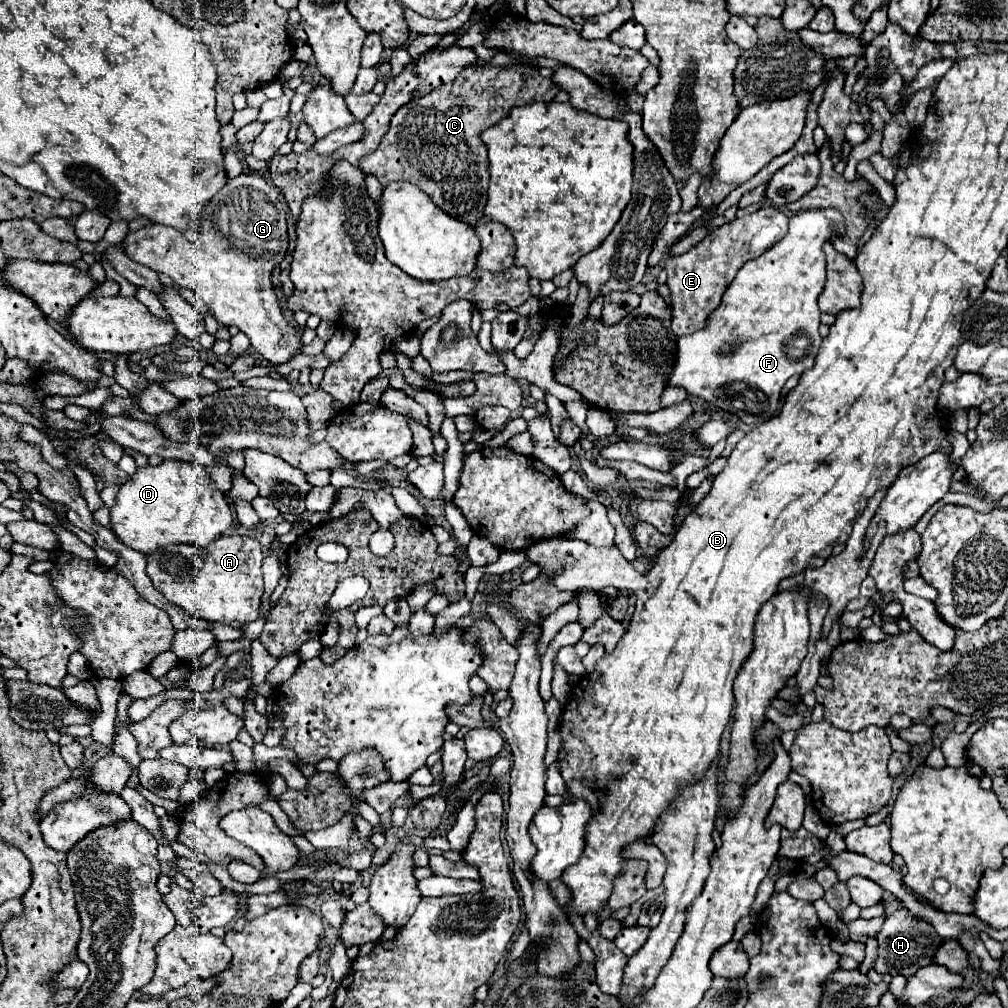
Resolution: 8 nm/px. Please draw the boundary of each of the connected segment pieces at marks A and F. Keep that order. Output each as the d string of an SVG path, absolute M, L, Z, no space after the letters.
M245 534L219 536L209 546L169 544L147 556L147 574L163 596L189 614L239 628L259 616L263 596L263 552L259 540Z
M805 210L789 220L789 232L773 248L759 258L749 260L737 272L735 280L723 294L723 300L715 312L707 318L705 326L693 334L677 338L677 356L673 370L667 378L667 386L681 386L687 394L703 398L705 402L739 416L745 424L759 424L761 414L771 418L779 404L783 384L799 372L813 366L815 354L821 344L817 298L825 286L825 252L823 244L831 240L831 232L837 228L843 232L843 218L839 210Z

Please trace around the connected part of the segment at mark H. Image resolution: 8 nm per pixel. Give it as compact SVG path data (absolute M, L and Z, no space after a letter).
M899 908L891 916L887 916L881 932L877 934L877 940L879 940L879 958L875 962L875 970L879 974L885 972L889 972L891 976L903 974L907 978L915 974L919 968L931 964L939 946L943 944L943 938L935 932L935 928L929 922L913 916L907 908Z

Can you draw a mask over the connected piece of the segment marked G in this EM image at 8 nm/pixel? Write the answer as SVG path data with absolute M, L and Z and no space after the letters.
M241 174L229 180L209 200L203 210L203 216L195 220L195 226L191 230L149 224L125 236L125 252L131 256L131 260L169 276L179 288L193 290L213 310L217 322L225 326L237 326L241 332L245 332L255 352L267 358L271 364L289 362L303 346L295 334L295 328L281 314L281 306L275 298L273 284L269 280L273 268L285 258L287 248L287 202L281 196L279 188L259 174Z

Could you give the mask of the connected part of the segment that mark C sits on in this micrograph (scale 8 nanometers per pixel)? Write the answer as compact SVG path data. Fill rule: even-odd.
M467 68L459 72L459 76L451 84L443 84L443 88L435 88L427 96L419 100L411 100L401 106L391 118L389 132L383 136L379 148L361 160L361 168L365 174L377 176L377 180L387 186L395 180L405 180L419 186L443 212L449 216L479 226L487 218L483 216L483 206L487 202L489 188L489 172L487 172L487 150L479 140L479 132L497 124L503 116L509 114L513 106L525 106L531 102L551 102L559 92L559 86L551 78L543 78L537 70L523 72L523 68L515 68L515 72L503 72L493 68Z

